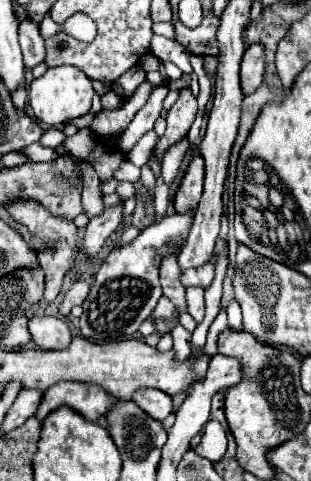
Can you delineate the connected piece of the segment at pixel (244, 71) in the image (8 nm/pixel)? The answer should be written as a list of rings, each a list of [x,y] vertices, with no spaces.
[[[253,43],[245,49],[243,59],[241,59],[241,89],[243,89],[243,95],[253,93],[261,85],[263,71],[265,71],[263,45]]]

